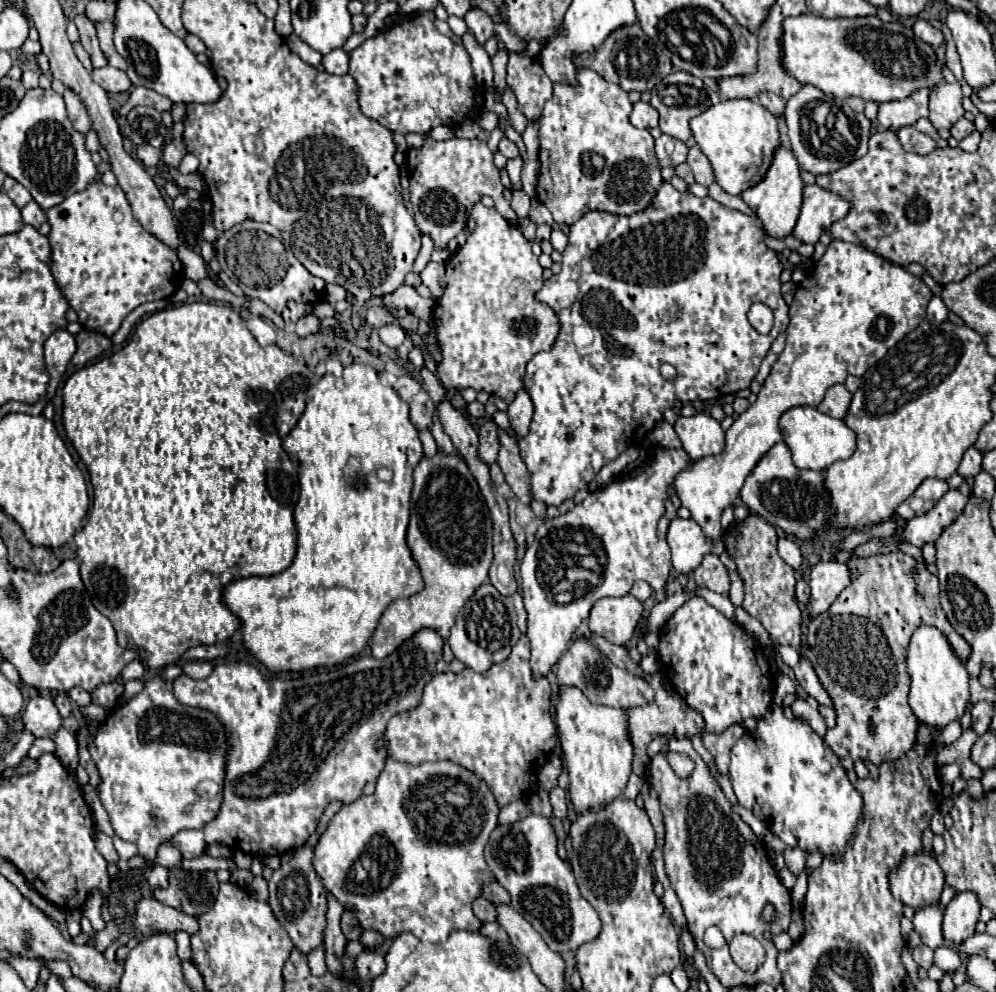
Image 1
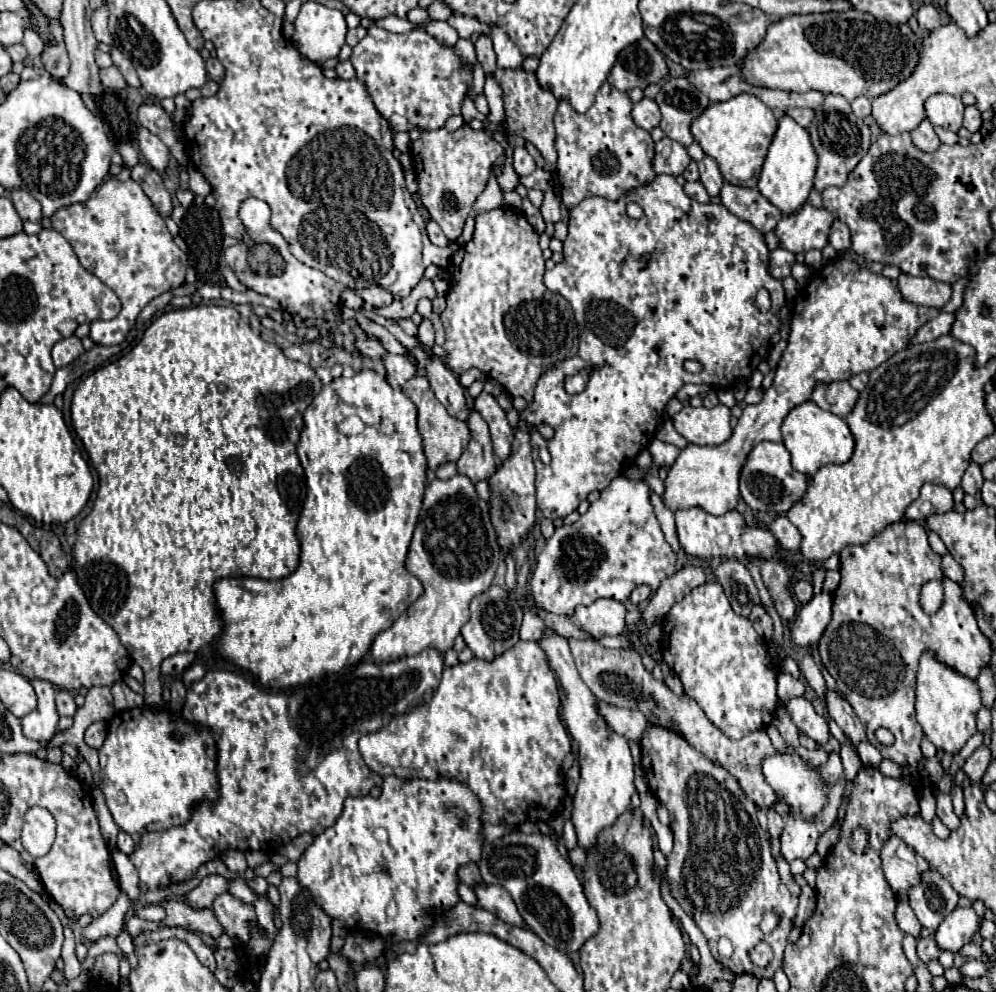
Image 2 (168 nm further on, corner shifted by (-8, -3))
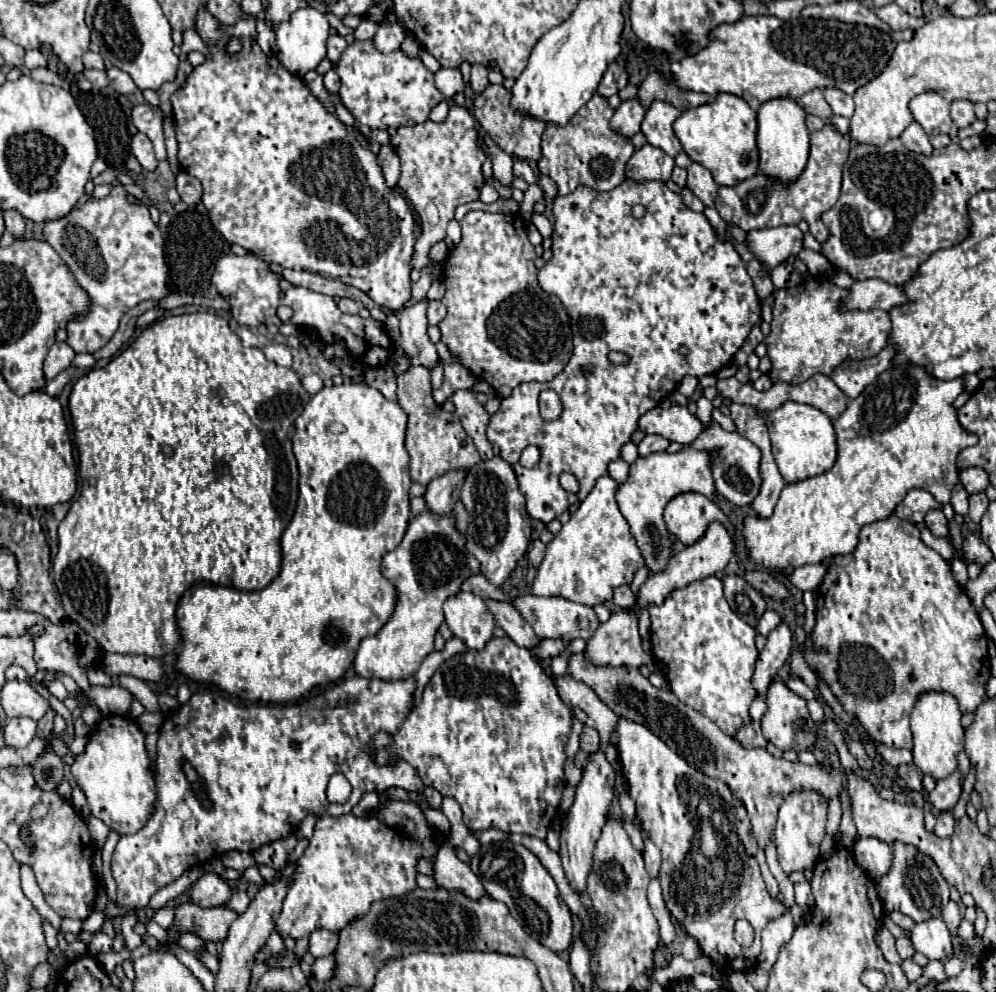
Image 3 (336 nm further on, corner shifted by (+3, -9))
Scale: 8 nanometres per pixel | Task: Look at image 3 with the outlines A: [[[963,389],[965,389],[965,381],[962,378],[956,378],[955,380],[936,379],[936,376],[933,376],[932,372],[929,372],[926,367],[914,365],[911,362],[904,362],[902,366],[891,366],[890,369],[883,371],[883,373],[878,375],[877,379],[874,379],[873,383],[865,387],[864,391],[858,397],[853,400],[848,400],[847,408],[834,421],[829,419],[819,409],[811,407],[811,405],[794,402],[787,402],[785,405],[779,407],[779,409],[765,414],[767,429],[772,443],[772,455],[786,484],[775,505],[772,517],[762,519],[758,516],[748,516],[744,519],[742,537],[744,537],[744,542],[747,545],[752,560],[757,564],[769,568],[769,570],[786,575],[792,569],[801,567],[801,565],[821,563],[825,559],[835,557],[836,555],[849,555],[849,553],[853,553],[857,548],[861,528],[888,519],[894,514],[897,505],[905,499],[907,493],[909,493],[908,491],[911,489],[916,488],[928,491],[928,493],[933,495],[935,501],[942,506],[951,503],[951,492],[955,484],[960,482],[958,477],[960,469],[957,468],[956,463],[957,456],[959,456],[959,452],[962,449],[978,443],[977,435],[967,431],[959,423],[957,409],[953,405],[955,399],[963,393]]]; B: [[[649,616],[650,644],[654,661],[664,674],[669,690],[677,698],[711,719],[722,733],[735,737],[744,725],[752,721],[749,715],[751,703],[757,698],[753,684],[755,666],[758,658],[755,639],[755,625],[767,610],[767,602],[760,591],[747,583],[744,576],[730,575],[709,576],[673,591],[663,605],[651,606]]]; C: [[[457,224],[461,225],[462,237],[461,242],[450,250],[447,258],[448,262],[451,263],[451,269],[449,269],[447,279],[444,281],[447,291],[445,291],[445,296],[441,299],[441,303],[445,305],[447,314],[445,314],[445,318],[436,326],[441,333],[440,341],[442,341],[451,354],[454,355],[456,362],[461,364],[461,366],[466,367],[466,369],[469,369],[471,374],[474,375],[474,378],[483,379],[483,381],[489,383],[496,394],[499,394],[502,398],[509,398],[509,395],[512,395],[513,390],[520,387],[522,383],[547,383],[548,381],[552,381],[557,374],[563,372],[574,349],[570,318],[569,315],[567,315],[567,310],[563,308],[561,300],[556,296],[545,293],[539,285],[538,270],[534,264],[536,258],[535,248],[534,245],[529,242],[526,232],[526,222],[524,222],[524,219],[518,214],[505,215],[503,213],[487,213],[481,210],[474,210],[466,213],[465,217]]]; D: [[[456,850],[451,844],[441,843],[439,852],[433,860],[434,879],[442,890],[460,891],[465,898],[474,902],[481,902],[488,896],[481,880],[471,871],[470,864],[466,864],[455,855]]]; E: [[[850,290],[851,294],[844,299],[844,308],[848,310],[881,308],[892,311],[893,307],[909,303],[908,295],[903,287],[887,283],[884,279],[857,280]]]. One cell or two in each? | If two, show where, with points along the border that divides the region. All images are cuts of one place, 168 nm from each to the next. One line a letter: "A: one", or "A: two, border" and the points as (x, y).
A: two, border (833, 421), (831, 424), (837, 445), (834, 463), (820, 474), (786, 483)
B: two, border (721, 576), (723, 596), (726, 603), (740, 618), (754, 627)
C: one
D: one
E: one

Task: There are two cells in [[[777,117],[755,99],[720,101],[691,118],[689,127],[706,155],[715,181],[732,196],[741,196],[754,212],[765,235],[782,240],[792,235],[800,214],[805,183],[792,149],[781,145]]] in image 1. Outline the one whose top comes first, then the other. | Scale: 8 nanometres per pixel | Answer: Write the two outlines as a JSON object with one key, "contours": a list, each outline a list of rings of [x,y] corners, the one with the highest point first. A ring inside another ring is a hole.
{"contours":[[[[740,98],[720,101],[705,112],[691,118],[689,127],[700,151],[706,155],[715,181],[732,196],[762,182],[773,162],[777,147],[781,146],[777,117],[755,99]]],[[[781,145],[777,147],[776,153],[773,155],[773,162],[766,172],[764,180],[740,194],[745,204],[754,212],[755,218],[760,221],[765,235],[778,240],[792,235],[803,201],[805,183],[801,177],[801,171],[792,149],[788,150]]]]}

